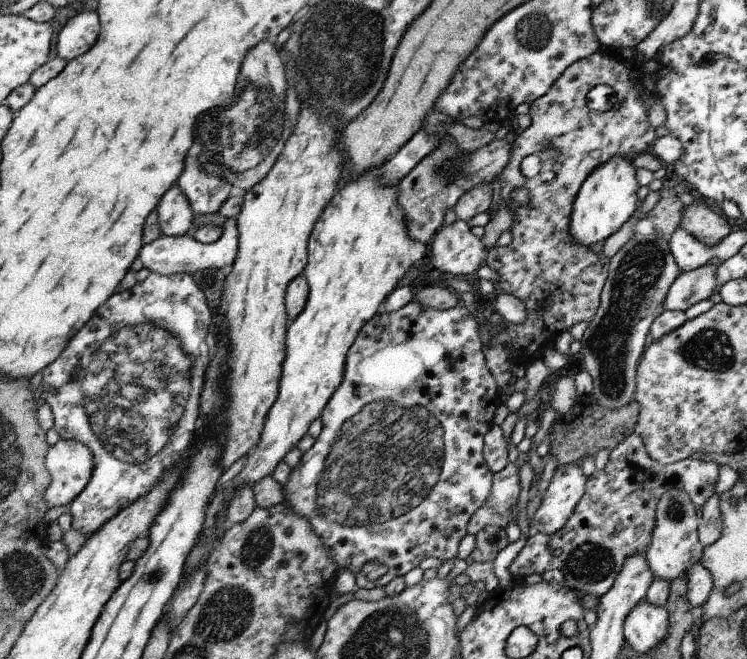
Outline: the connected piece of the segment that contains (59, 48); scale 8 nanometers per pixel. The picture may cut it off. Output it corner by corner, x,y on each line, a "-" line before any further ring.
82,12
76,18
67,18
58,34
55,52
65,61
86,54
98,40
100,22
96,12

